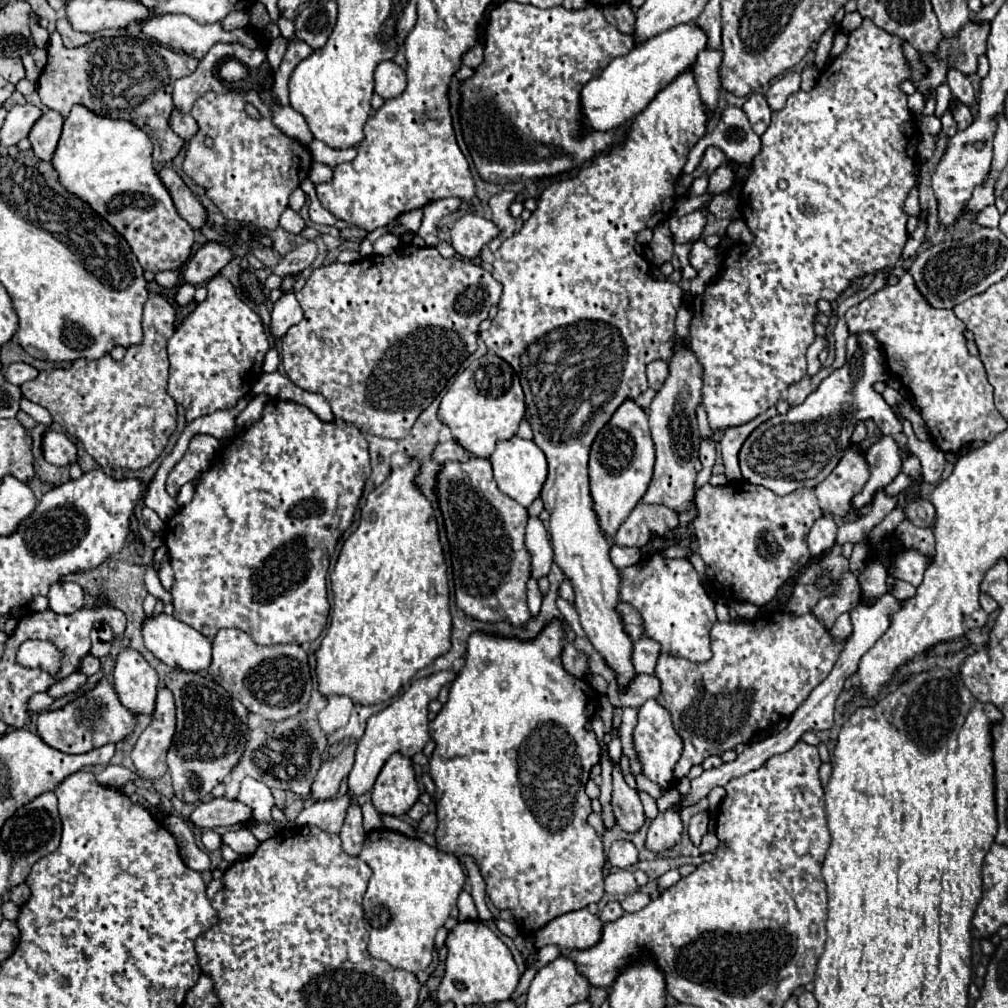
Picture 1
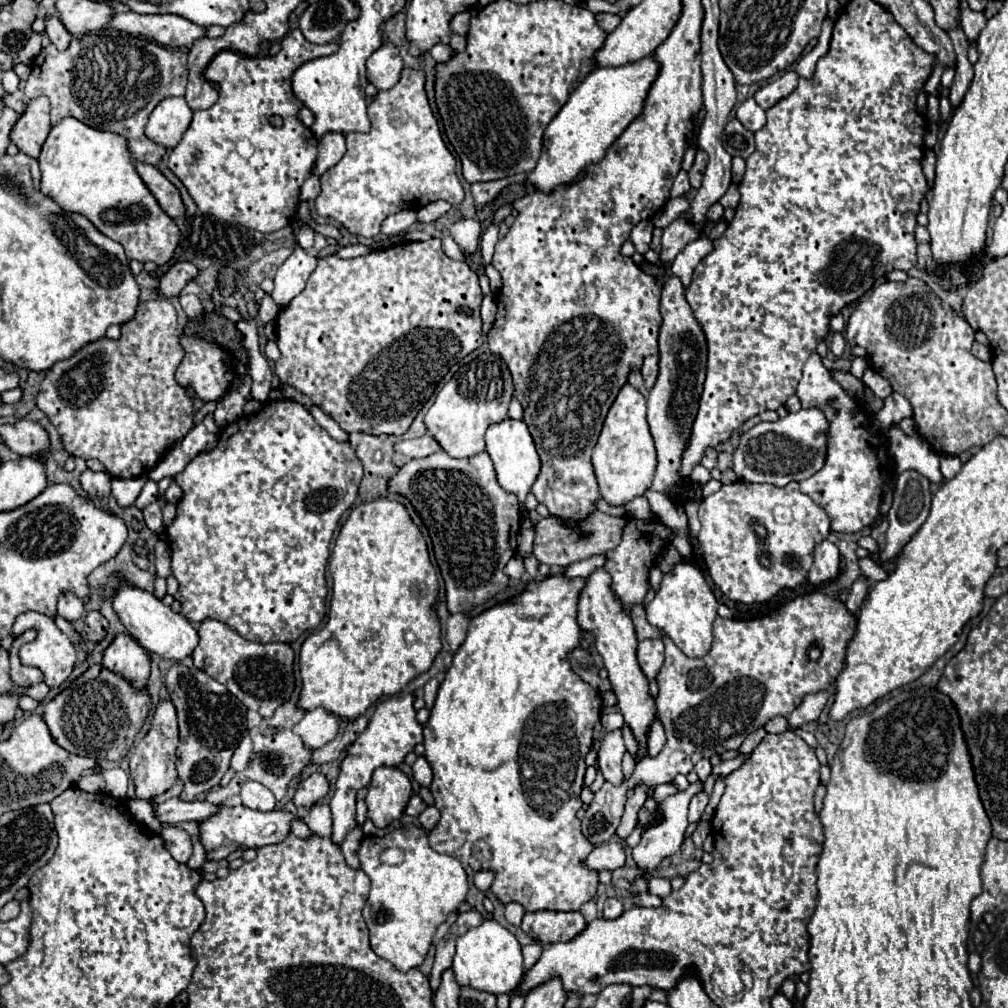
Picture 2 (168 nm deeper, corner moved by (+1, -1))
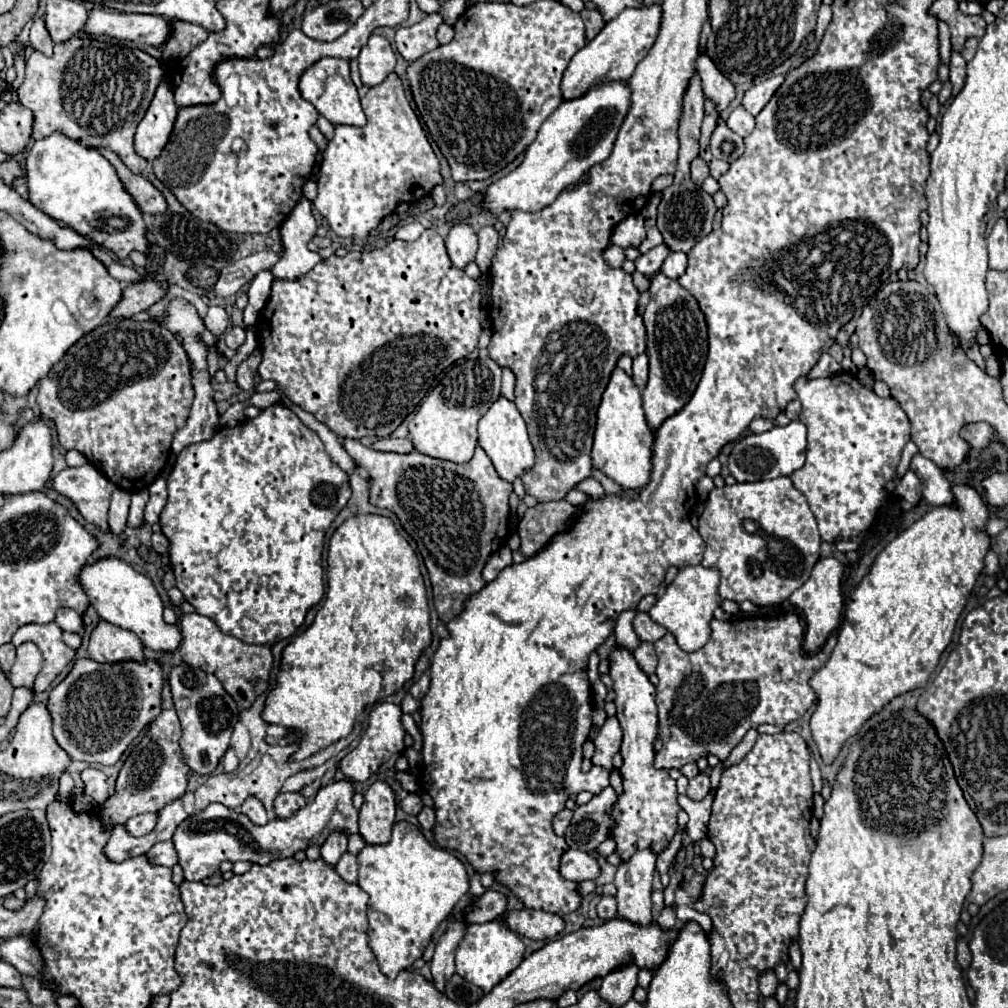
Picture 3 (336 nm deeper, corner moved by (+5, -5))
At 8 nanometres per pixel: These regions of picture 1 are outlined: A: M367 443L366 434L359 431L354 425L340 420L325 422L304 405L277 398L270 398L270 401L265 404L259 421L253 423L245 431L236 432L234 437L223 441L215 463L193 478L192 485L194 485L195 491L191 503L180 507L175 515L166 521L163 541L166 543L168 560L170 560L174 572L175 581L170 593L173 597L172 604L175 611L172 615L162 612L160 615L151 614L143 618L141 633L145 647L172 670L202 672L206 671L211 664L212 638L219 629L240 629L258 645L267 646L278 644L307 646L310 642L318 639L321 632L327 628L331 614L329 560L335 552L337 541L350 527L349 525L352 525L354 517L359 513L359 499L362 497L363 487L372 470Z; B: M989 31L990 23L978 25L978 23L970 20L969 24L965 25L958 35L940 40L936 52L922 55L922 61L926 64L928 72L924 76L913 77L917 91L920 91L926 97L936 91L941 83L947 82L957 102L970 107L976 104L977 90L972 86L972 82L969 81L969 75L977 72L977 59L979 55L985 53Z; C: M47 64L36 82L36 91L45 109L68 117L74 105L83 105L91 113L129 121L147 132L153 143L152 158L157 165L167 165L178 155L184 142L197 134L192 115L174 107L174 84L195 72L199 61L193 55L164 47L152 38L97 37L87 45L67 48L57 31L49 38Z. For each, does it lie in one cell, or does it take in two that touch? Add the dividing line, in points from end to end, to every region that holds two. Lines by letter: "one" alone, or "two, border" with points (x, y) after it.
A: two, border (172, 616), (186, 622), (211, 640)
B: two, border (968, 76), (960, 70), (949, 67), (945, 74), (946, 81)
C: two, border (173, 106), (168, 117), (168, 126), (184, 141)

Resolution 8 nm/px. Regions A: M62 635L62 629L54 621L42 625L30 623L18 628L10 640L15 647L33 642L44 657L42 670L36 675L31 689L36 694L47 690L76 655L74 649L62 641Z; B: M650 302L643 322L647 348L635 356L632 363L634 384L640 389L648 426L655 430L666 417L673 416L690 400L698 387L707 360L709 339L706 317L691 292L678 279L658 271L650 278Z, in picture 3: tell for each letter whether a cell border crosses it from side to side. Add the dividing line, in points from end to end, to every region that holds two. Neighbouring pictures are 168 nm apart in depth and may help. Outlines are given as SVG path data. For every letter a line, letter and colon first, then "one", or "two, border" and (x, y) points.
A: one
B: two, border (645, 352), (648, 359), (648, 377), (643, 389)

